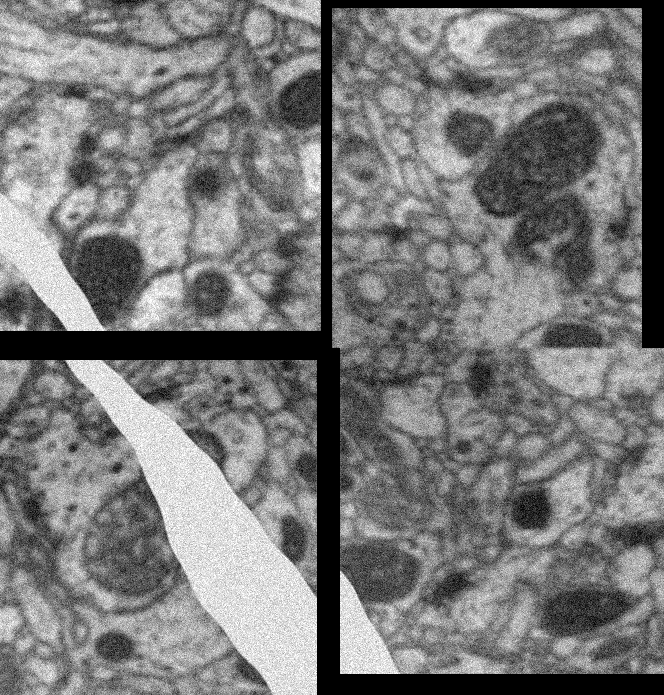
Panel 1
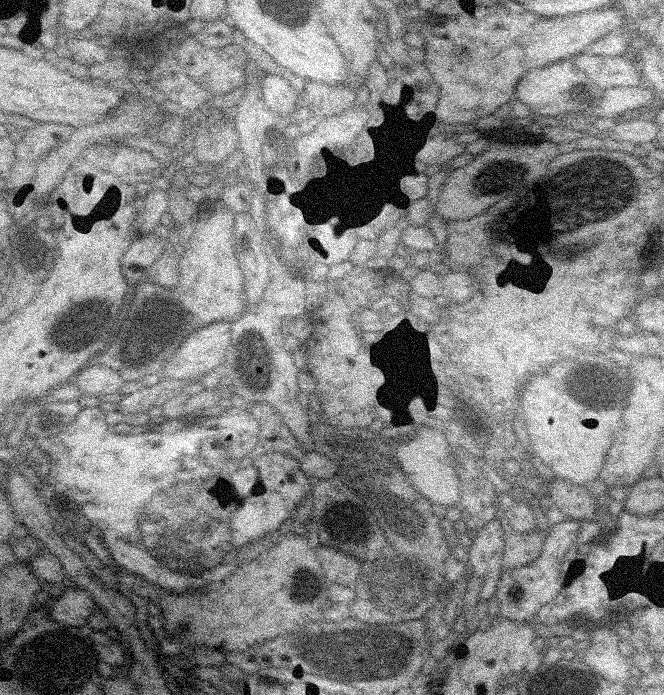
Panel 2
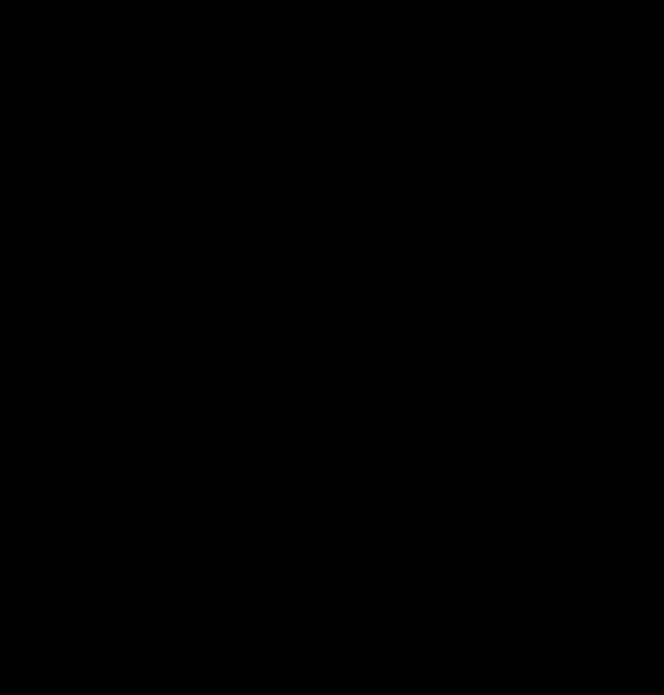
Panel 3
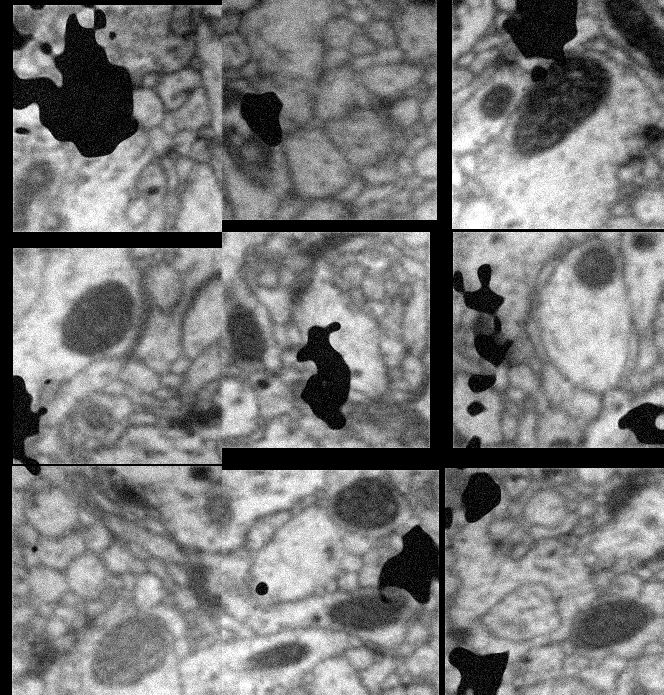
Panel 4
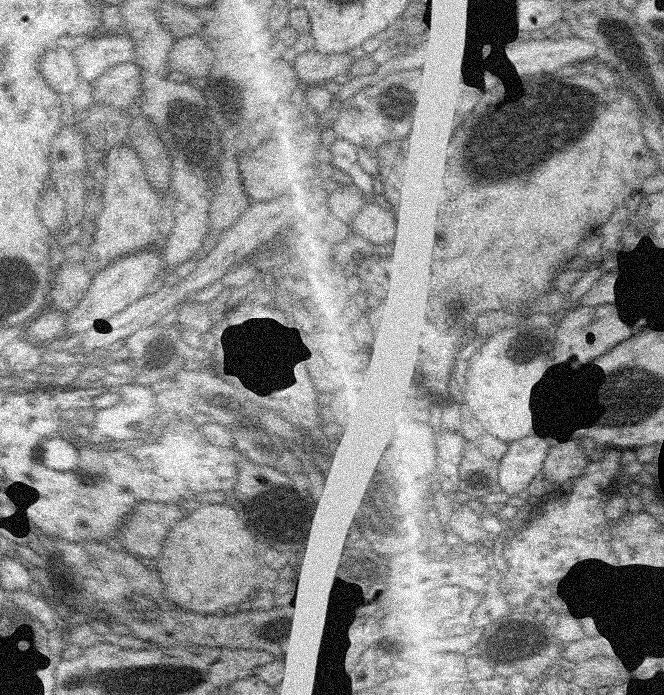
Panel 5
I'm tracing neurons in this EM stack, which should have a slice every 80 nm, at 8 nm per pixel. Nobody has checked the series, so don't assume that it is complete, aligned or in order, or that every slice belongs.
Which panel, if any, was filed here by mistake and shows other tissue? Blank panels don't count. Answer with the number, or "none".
none

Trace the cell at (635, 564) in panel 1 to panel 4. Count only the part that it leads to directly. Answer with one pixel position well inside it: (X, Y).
(654, 597)

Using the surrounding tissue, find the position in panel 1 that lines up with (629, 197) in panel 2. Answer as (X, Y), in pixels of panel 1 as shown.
(594, 149)

